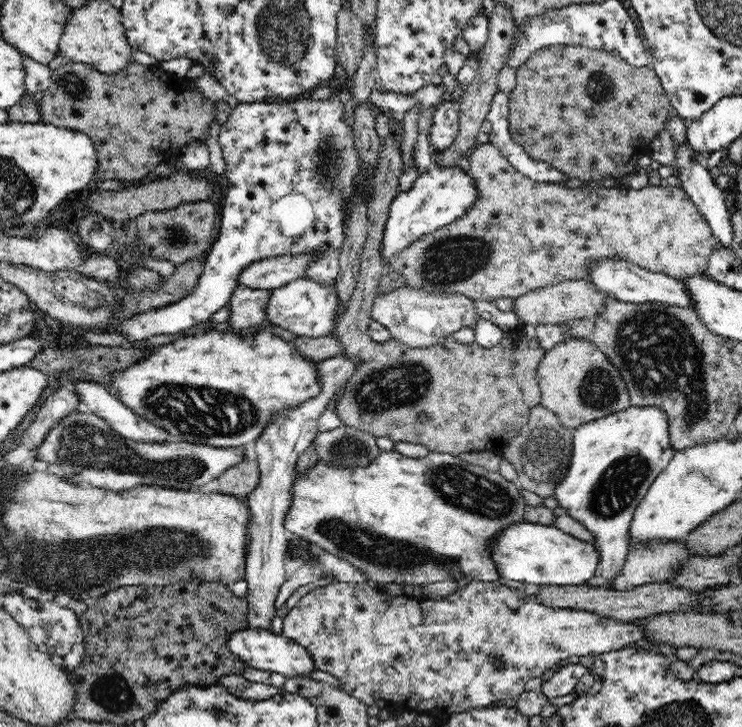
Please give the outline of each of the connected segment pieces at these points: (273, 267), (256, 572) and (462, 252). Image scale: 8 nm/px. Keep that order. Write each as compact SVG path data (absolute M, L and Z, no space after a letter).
M319 252L286 254L252 262L237 278L237 284L252 290L280 288L289 282L306 276L306 267L317 259Z
M340 354L315 361L315 368L319 372L319 380L322 383L320 394L316 398L308 398L294 410L284 410L280 416L276 416L250 448L259 468L257 487L247 494L247 506L250 507L252 514L251 544L247 550L246 573L243 578L248 583L245 596L249 606L247 621L252 629L272 631L270 623L276 616L278 608L274 603L275 598L278 596L280 586L287 579L287 566L284 564L286 548L288 548L288 533L284 529L284 518L291 503L292 483L295 479L298 460L306 452L306 448L314 443L319 434L320 416L326 411L331 399L339 392L339 388L344 386L353 375L356 363Z
M491 142L488 144L478 144L467 159L470 165L469 174L476 180L476 189L479 191L479 197L476 199L475 205L472 205L463 217L451 222L450 225L443 226L442 229L425 234L416 242L412 242L408 248L404 248L404 250L400 250L398 254L392 256L392 260L388 262L387 270L395 270L402 274L405 278L405 286L413 289L424 289L429 293L459 292L474 301L485 300L492 302L499 298L515 299L522 297L523 294L532 292L534 289L547 287L562 281L580 280L587 276L587 270L591 269L591 266L595 265L596 261L618 258L633 262L638 266L644 267L646 270L671 275L672 278L688 279L691 276L700 275L705 270L713 250L720 246L719 241L711 231L711 227L704 220L703 215L699 213L687 192L681 187L677 188L665 183L661 186L649 185L646 188L642 188L642 190L631 190L629 188L622 190L618 185L613 188L597 186L572 189L564 185L535 182L531 178L524 176L521 172L518 172L514 165L500 152L500 149L496 148L496 145L493 145Z

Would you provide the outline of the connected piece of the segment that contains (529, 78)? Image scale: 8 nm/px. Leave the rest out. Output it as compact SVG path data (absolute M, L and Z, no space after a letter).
M548 46L547 49L539 50L532 54L528 62L520 65L516 70L516 86L509 95L509 131L512 140L520 145L532 159L544 161L546 166L556 167L560 172L569 176L569 178L578 178L590 184L593 178L598 181L605 177L612 176L618 182L628 174L634 174L639 168L637 165L638 157L642 154L650 154L651 142L666 128L666 120L672 120L677 116L676 109L670 102L665 93L657 74L651 67L635 67L621 60L618 56L604 50L592 50L582 46Z

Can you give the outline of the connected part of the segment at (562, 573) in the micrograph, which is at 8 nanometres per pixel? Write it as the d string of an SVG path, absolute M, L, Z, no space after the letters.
M520 522L508 526L504 534L499 534L494 544L495 566L504 581L521 586L530 582L542 585L584 585L596 578L599 551L590 542L565 534L554 525Z

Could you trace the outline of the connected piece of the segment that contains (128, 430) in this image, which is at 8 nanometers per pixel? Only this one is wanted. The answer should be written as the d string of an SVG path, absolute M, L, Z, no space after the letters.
M93 380L74 382L76 394L80 399L79 411L97 415L102 418L116 433L144 444L174 440L164 429L136 416L128 406L110 395L106 387Z

